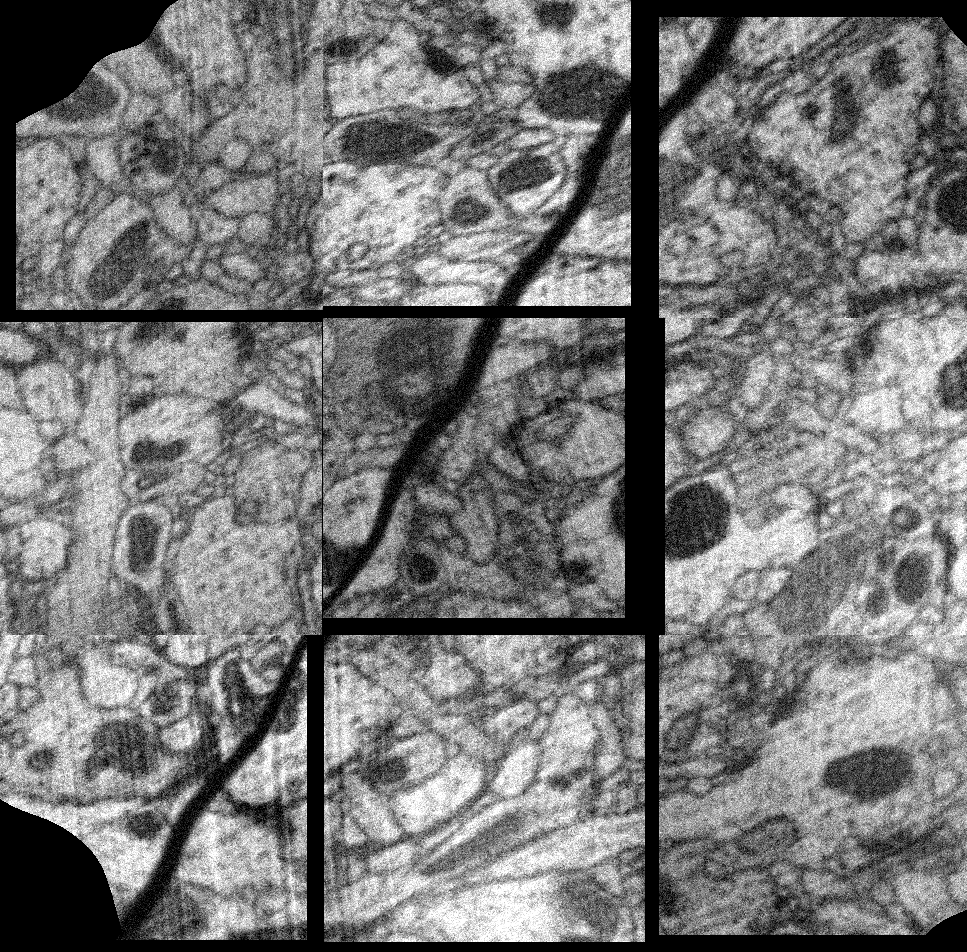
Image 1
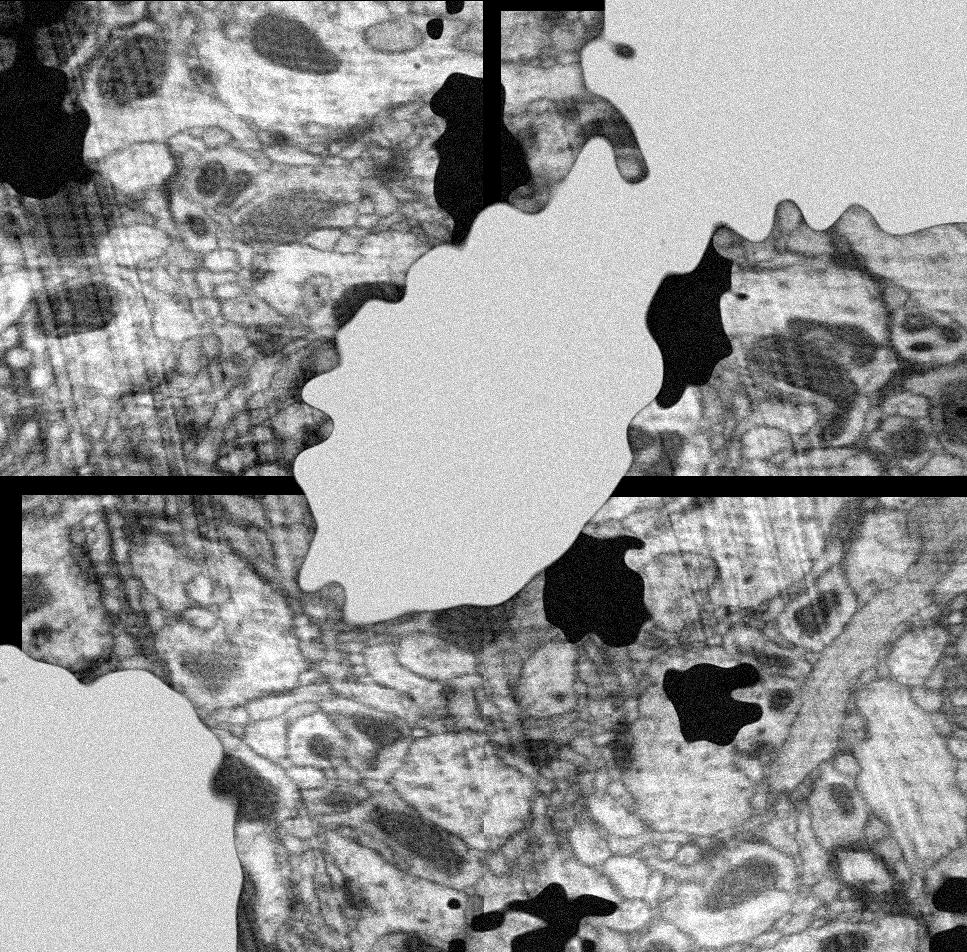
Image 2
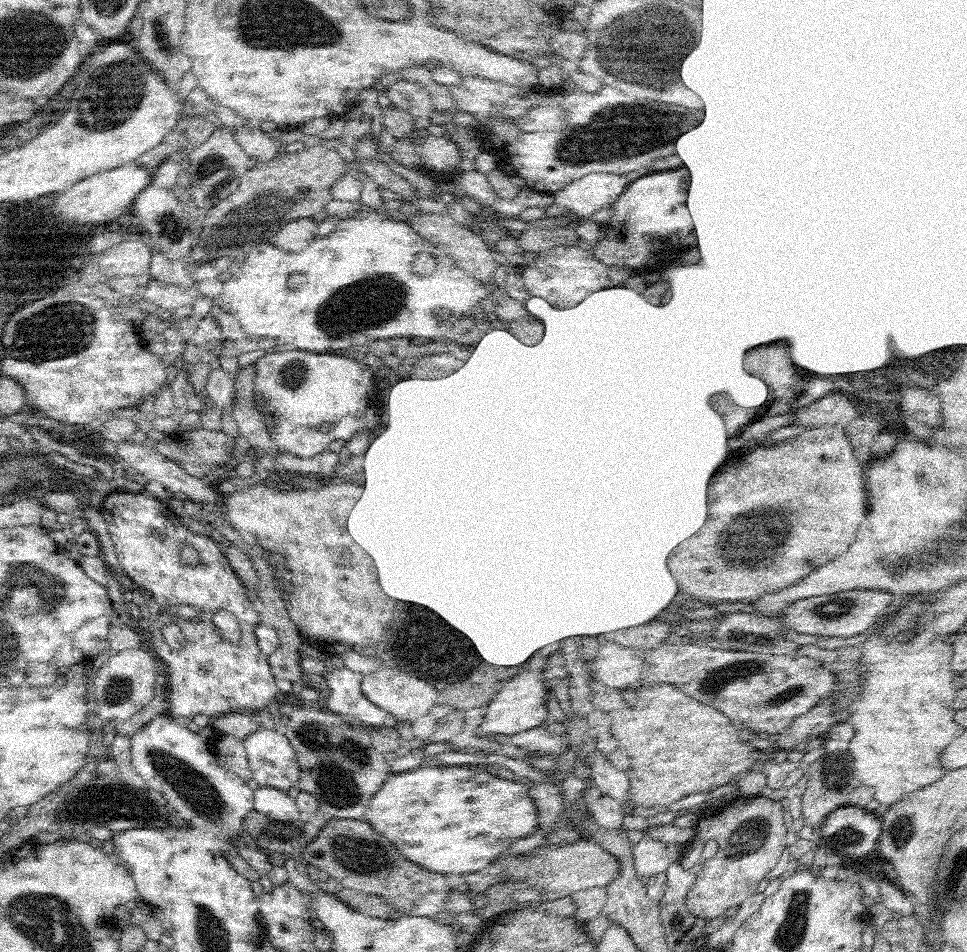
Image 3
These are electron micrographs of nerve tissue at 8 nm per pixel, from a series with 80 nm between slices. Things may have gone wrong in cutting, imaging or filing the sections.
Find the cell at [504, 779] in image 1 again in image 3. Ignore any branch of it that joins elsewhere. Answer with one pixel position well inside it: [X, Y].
[584, 197]

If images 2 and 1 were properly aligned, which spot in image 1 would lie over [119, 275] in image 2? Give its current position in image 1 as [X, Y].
[953, 428]

